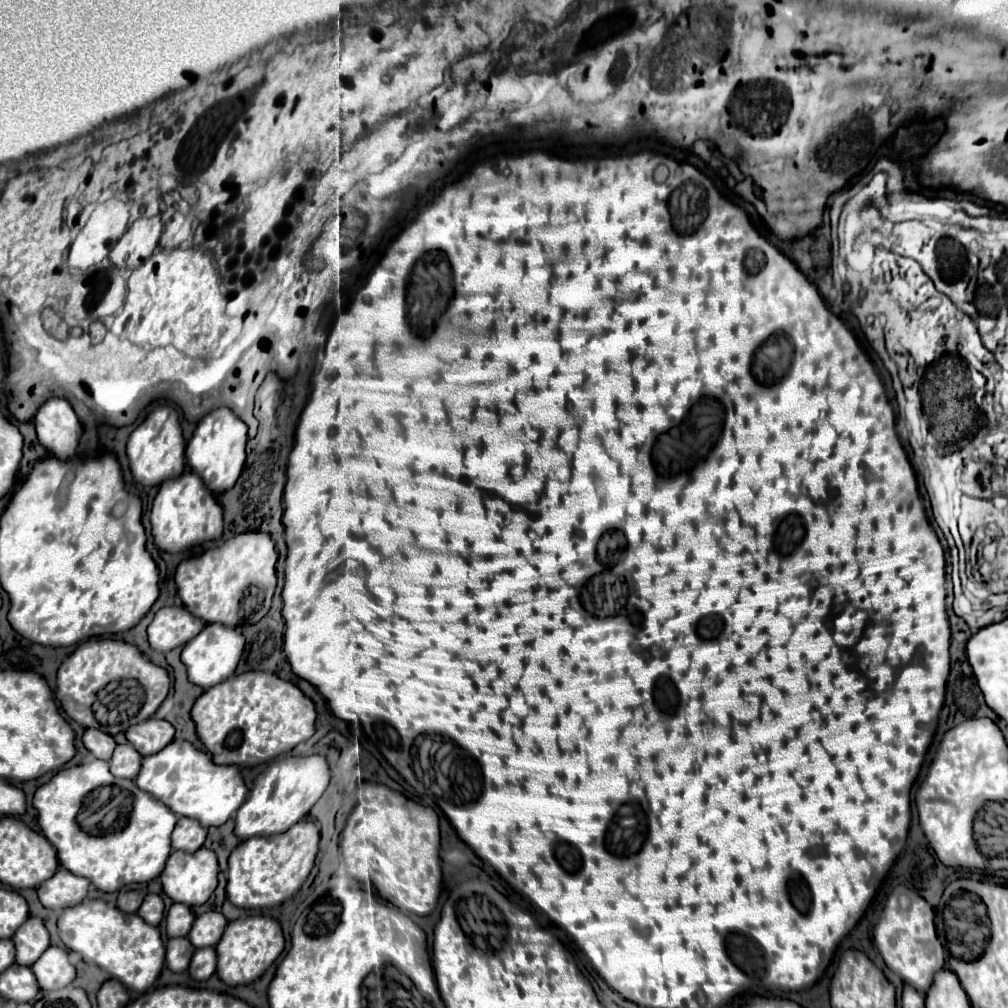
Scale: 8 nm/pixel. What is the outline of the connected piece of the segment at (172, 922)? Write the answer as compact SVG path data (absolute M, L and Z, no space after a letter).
M175 903L175 905L169 909L167 917L165 917L167 935L169 935L169 937L187 937L189 929L193 927L193 921L195 921L193 911L191 911L187 905Z

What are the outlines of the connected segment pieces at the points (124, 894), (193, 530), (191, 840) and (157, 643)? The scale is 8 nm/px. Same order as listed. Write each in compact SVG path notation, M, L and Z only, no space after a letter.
M139 889L139 891L119 891L119 899L117 899L117 907L123 913L137 913L137 909L141 907L141 901L145 899L147 891Z
M185 471L181 477L169 479L159 487L149 519L153 527L153 543L165 553L181 553L207 541L215 541L223 535L221 505L193 471Z
M179 819L173 835L171 835L171 849L173 851L185 851L185 853L195 853L197 849L203 847L207 831L193 819Z
M163 607L147 629L149 645L159 653L169 653L189 643L203 627L205 623L193 617L185 607Z

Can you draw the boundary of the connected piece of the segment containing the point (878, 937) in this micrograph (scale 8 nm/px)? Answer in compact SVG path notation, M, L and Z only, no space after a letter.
M901 885L895 887L885 901L885 909L875 927L875 945L887 967L921 993L929 991L933 975L945 967L945 949L937 937L935 911L915 891Z

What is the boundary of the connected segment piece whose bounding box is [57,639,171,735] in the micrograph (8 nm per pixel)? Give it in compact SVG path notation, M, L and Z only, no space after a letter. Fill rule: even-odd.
M89 639L85 643L81 643L73 655L69 655L63 665L59 667L59 673L57 673L57 699L63 707L63 711L73 719L77 721L81 727L89 729L99 729L107 735L117 735L117 733L123 733L129 725L133 723L139 723L139 721L145 721L149 717L153 717L153 713L157 711L157 707L163 703L163 699L167 697L169 693L169 675L165 669L153 665L151 661L147 661L143 657L143 653L129 645L129 643L123 643L123 641L113 641L113 639ZM123 679L133 679L137 681L137 689L143 691L143 699L139 699L139 711L135 717L131 717L129 721L123 721L119 725L101 725L97 719L95 719L95 713L93 713L93 703L97 699L97 693L107 687L109 683L117 681L121 683Z

